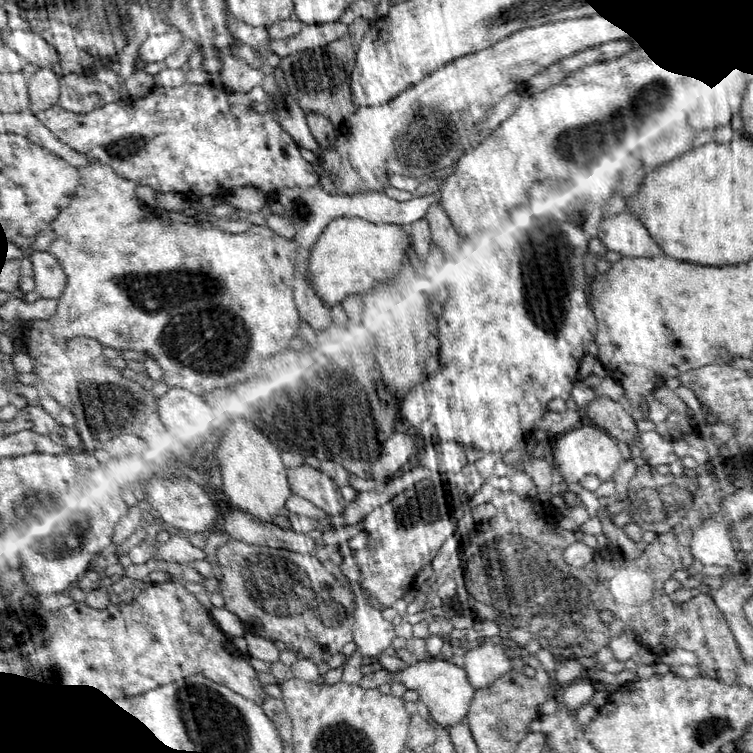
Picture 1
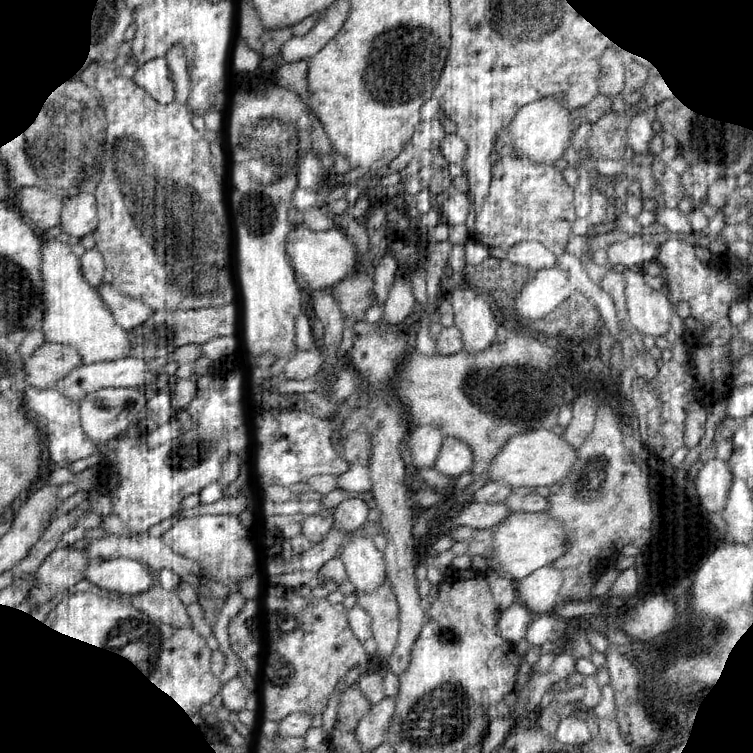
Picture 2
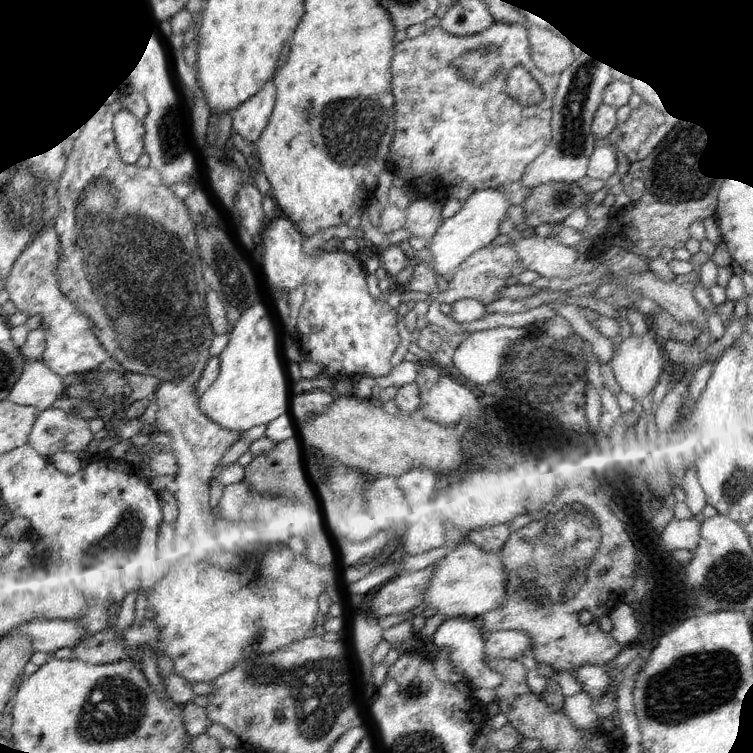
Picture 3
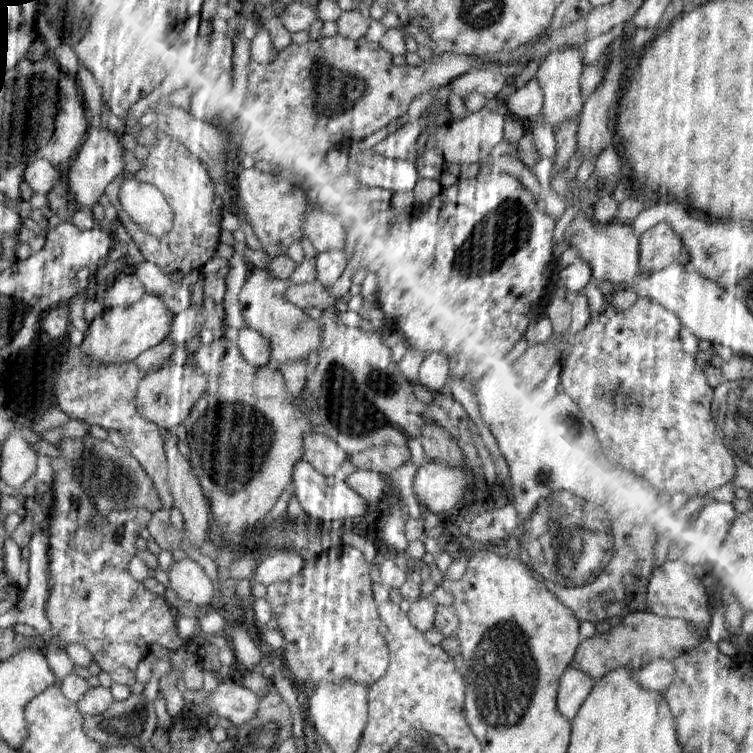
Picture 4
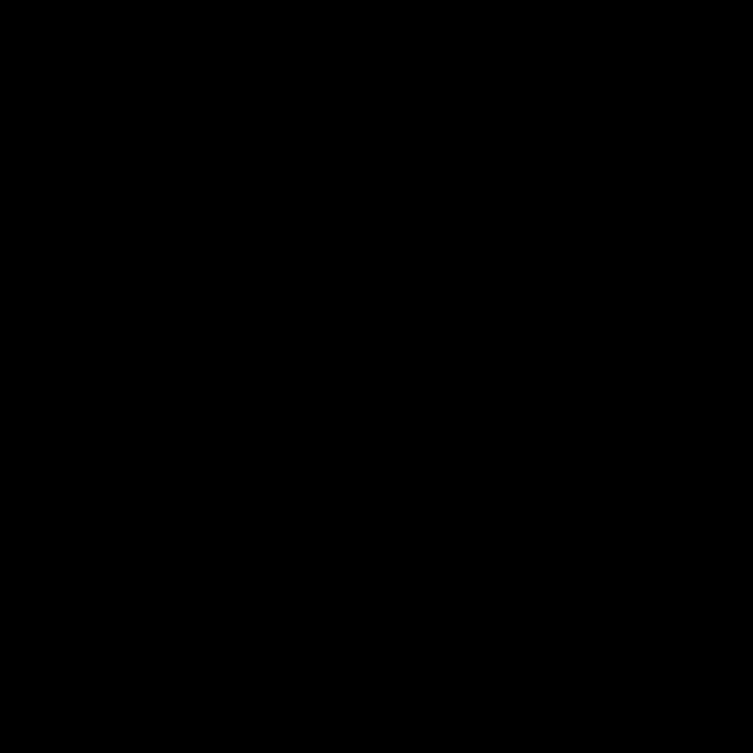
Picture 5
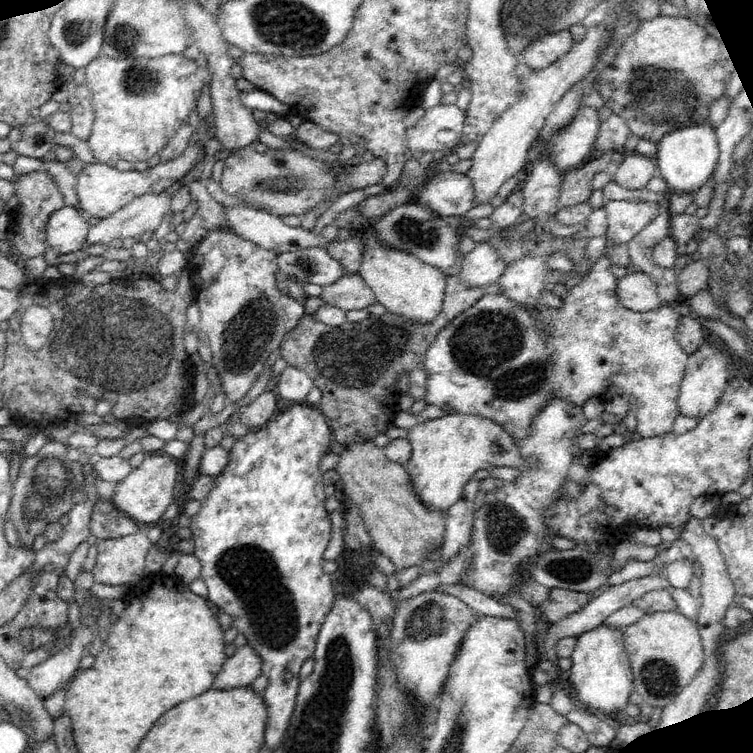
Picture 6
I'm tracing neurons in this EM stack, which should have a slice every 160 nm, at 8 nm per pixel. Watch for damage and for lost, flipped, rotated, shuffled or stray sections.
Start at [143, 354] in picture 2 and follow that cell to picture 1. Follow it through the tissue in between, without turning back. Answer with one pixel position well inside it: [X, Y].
[325, 80]

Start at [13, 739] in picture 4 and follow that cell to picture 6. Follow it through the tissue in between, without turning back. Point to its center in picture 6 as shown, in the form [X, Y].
[100, 191]

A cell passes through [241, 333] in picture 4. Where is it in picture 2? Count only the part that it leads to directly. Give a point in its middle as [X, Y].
[454, 458]

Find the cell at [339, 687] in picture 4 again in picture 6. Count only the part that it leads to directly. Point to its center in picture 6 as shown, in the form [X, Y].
[147, 493]

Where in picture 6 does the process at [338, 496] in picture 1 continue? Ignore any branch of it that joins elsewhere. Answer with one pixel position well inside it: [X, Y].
[350, 294]

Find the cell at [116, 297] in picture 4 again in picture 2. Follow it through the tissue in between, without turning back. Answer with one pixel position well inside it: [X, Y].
[540, 591]

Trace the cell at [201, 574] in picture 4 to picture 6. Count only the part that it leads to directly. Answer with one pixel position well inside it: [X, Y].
[67, 228]

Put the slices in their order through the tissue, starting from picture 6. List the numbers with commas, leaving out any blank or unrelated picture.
6, 1, 3, 2, 4

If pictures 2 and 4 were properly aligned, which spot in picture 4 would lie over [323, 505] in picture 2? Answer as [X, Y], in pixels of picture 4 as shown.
[357, 247]

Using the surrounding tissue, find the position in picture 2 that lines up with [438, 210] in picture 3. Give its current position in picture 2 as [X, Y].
[490, 137]

